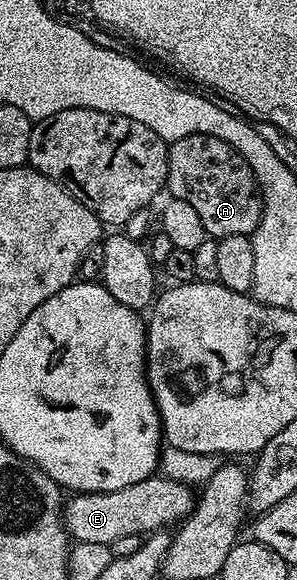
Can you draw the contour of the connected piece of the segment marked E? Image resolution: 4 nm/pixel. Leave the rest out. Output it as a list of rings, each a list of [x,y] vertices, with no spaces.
[[[152,475],[141,483],[104,493],[75,493],[63,506],[63,526],[72,542],[105,543],[111,546],[125,535],[143,537],[178,526],[194,509],[197,493],[192,486],[162,475]]]

